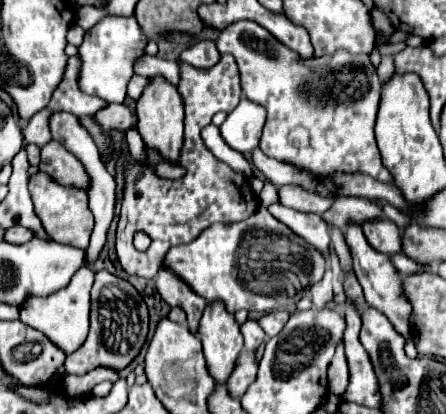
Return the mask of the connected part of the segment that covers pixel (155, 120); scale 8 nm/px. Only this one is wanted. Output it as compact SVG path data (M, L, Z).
M154 76L148 82L148 88L144 88L142 96L136 100L136 118L138 118L138 132L148 148L158 148L158 152L168 158L176 160L182 144L182 130L184 130L184 102L178 92L178 88L170 82L166 82L164 76Z

